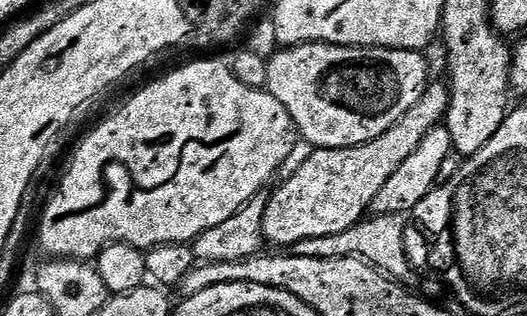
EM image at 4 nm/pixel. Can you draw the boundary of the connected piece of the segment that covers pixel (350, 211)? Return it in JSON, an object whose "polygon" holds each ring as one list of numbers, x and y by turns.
{"polygon":[[429,82,424,96,374,141,357,147,313,150,313,155,288,180,268,195,266,213,262,217,265,240,269,244,277,243,280,246,277,248,288,249,293,243,304,243,307,239,347,236,344,234,371,208,378,189,382,189,402,166,402,161,418,149,422,137,445,122,449,90,447,82]]}

